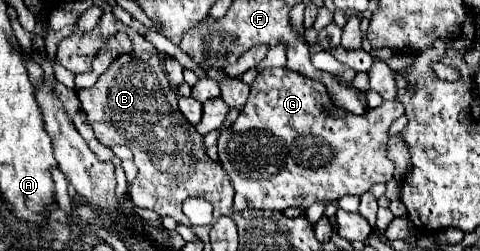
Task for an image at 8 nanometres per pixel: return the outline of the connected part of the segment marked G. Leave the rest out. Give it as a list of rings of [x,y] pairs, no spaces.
[[[271,67],[261,71],[251,85],[251,95],[245,109],[229,129],[221,131],[221,139],[217,143],[219,161],[235,187],[235,209],[307,209],[313,203],[327,205],[343,195],[363,195],[371,185],[391,181],[395,165],[387,159],[389,125],[401,115],[403,105],[399,101],[369,109],[365,115],[345,113],[331,103],[325,85],[319,81],[305,79],[301,73],[293,73],[287,67]]]

